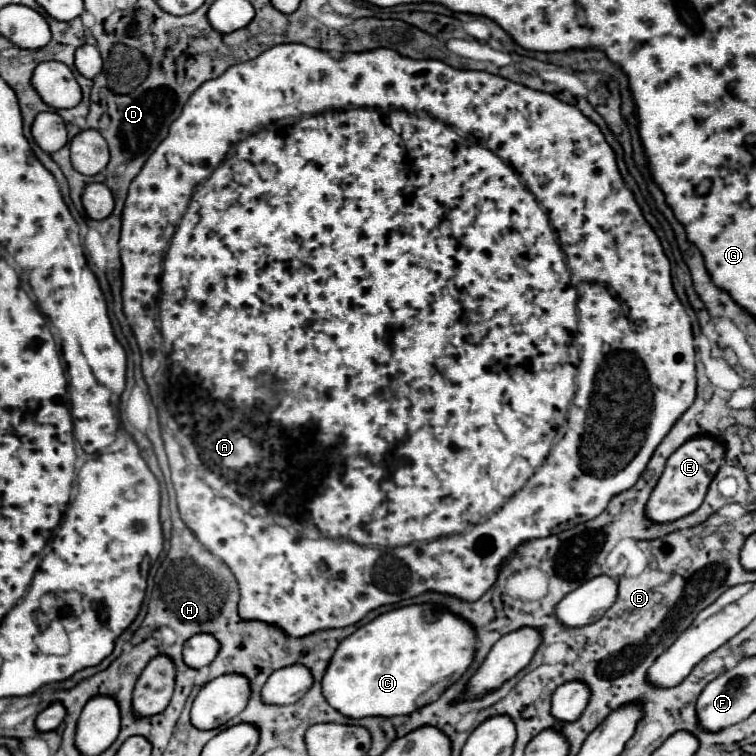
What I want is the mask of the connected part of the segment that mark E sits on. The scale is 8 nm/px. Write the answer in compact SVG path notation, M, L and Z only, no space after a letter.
M699 434L687 440L683 446L679 446L667 460L663 476L659 478L649 502L647 502L647 516L655 522L673 522L685 514L691 514L697 510L709 490L711 480L719 472L723 460L725 460L727 446L719 442L711 434Z

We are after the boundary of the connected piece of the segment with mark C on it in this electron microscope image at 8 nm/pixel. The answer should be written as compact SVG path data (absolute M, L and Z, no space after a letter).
M409 604L389 610L347 636L323 678L327 702L349 718L389 718L431 704L455 684L475 658L475 628L449 610L431 614L429 608L429 604Z

